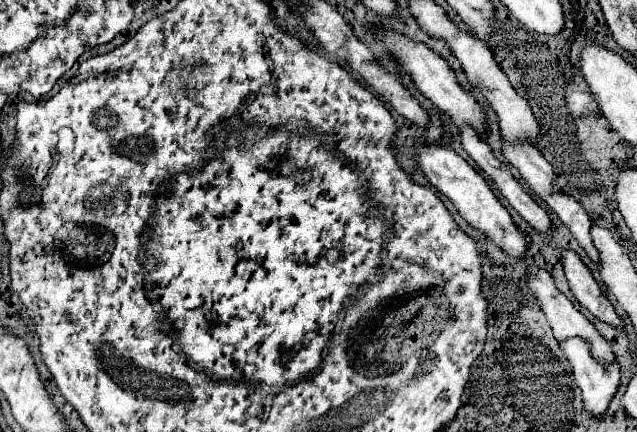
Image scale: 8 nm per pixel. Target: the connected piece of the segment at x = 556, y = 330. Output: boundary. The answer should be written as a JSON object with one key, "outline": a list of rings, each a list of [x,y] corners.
{"outline":[[[541,268],[529,270],[529,274],[527,274],[527,288],[529,288],[529,292],[533,292],[533,296],[537,298],[537,302],[541,304],[541,310],[545,312],[545,318],[549,320],[549,324],[551,324],[551,328],[553,328],[553,336],[555,336],[557,340],[565,340],[565,338],[571,338],[571,336],[583,336],[585,340],[591,342],[591,346],[593,346],[593,356],[595,356],[599,362],[605,364],[605,362],[613,362],[613,360],[615,360],[609,342],[607,342],[605,338],[601,338],[599,332],[595,330],[595,326],[555,288],[553,278],[551,278],[551,274],[549,274],[547,270],[541,270]]]}

